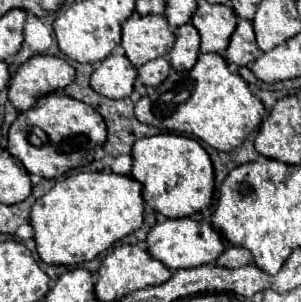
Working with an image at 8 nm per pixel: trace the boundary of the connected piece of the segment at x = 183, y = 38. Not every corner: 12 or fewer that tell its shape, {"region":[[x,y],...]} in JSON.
{"region":[[191,23],[175,29],[169,63],[189,71],[199,57],[199,33]]}

